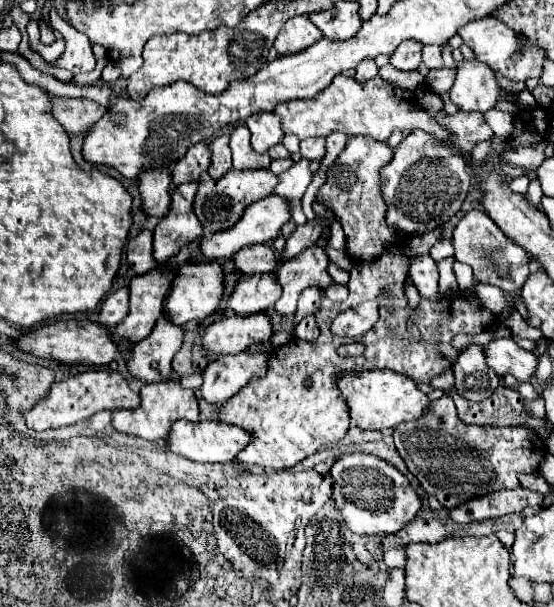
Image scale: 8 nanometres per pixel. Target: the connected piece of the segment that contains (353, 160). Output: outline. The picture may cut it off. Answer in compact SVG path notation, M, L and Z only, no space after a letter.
M363 135L349 137L337 161L327 169L327 183L319 189L317 199L321 199L341 223L347 235L347 251L351 259L355 261L371 261L381 255L383 245L403 243L405 239L383 223L385 203L379 191L379 169L387 165L391 157L393 157L393 151L383 141L373 141Z

